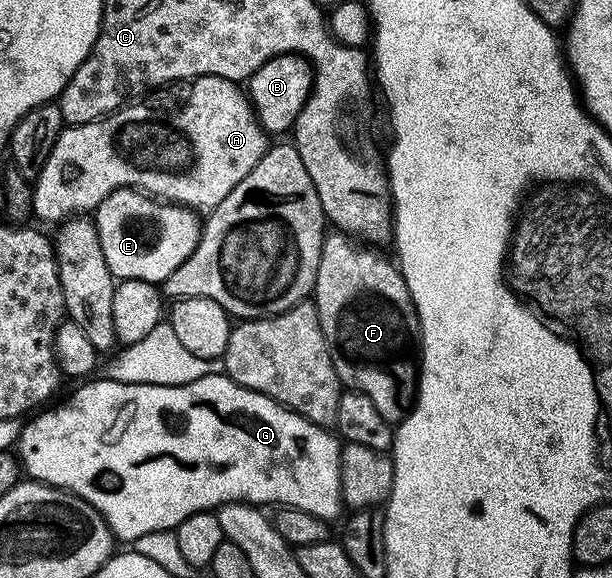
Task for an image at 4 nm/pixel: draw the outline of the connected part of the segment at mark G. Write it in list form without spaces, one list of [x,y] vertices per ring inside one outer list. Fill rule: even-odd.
[[[224,373],[207,375],[198,381],[190,381],[173,387],[146,385],[145,383],[123,383],[107,377],[95,379],[81,382],[84,384],[61,407],[56,407],[53,411],[41,410],[39,414],[32,417],[37,417],[37,419],[29,418],[23,424],[18,442],[18,450],[20,449],[18,459],[22,464],[23,474],[29,480],[49,483],[52,487],[63,487],[65,491],[73,491],[75,495],[82,497],[90,505],[94,505],[94,509],[98,509],[98,513],[102,513],[102,517],[108,522],[108,527],[117,540],[135,541],[146,533],[172,531],[182,521],[186,521],[186,517],[190,517],[194,513],[211,511],[232,502],[255,505],[276,503],[275,505],[294,507],[297,511],[317,515],[325,521],[341,518],[340,507],[345,506],[342,497],[342,481],[340,480],[340,448],[342,443],[329,428],[314,425],[310,420],[300,416],[297,411],[291,411],[290,408],[274,402],[262,393],[238,385]]]

